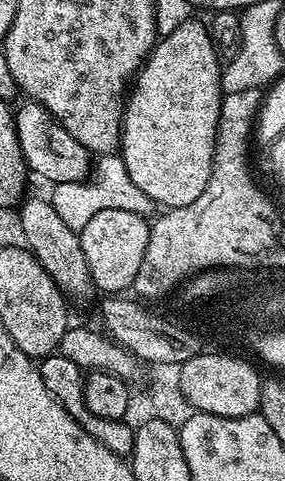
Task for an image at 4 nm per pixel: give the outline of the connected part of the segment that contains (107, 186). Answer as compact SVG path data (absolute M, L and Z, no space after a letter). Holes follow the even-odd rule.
M104 154L94 163L93 177L90 180L81 182L56 182L52 194L49 194L49 201L53 208L57 208L57 216L69 224L76 232L85 228L93 216L97 216L99 210L105 208L121 208L125 212L134 214L150 215L153 209L151 198L133 184L129 172L125 168L122 157L115 154ZM95 178L95 179L94 179ZM92 181L92 182L91 182Z

